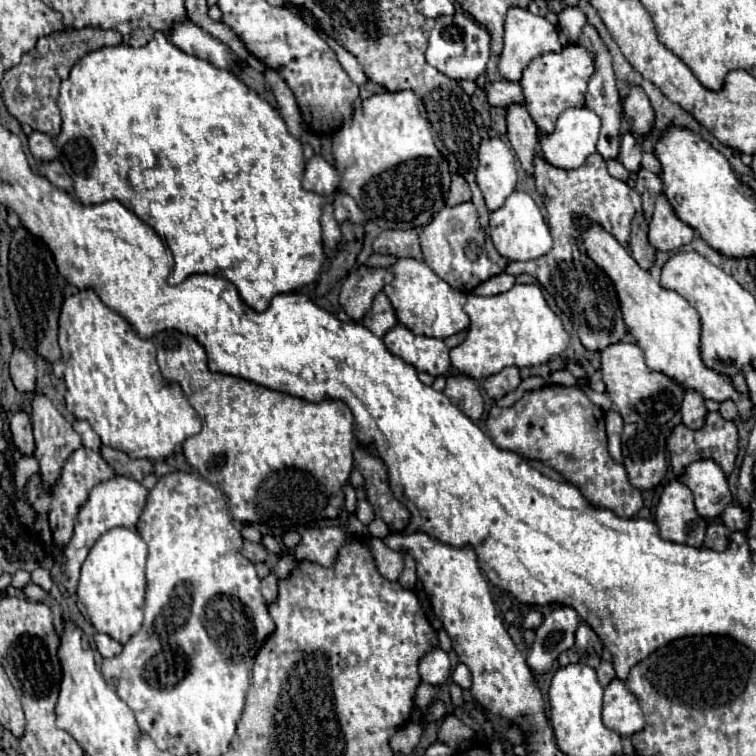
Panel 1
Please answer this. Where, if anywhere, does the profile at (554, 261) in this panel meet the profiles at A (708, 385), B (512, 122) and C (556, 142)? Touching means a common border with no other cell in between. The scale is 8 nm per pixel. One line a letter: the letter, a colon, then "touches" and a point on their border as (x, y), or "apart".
A: touches (595, 263)
B: touches (531, 163)
C: touches (562, 167)

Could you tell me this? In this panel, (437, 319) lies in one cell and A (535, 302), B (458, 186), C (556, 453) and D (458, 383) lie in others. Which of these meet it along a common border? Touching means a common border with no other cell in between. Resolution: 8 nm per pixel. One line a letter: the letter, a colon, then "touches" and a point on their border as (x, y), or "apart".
A: touches (466, 313)
B: apart
C: apart
D: apart

